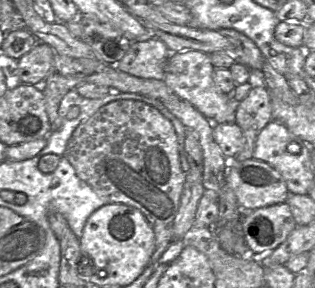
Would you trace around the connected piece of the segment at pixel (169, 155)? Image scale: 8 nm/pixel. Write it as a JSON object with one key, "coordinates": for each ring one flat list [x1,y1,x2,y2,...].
{"coordinates":[[117,100,117,101,113,101,110,103,107,103,106,105,102,106,100,109,98,109,97,112,95,112,91,117,89,117,87,120,85,120,84,122,82,122,81,124,79,124,76,129,74,130,72,136,70,137,68,143,67,143,67,147,66,147,66,157,68,159,68,161,71,163,71,165,73,166,73,168,76,171,76,174,78,175,78,177,80,179,82,179,83,181,85,181,100,197,102,197,105,200,105,204,108,203,114,203,114,204,125,204,131,207,134,207,136,209,138,209,148,220,148,222,152,225,152,227,154,228,154,232,162,230,168,226,171,226,175,216,178,212,179,206,180,206,180,200,181,200,181,195,182,195,182,191,183,191,183,186,184,186,184,182,185,182,185,174,183,173,182,169,181,169,181,165,180,165,180,157,179,157,179,149,178,149,178,139,177,139,177,135,175,132,175,129,173,127,173,124,170,122,170,120,168,120,167,118,165,118,156,108,154,108,151,105,148,105,146,103,140,102,140,101,136,101,136,100]]}

